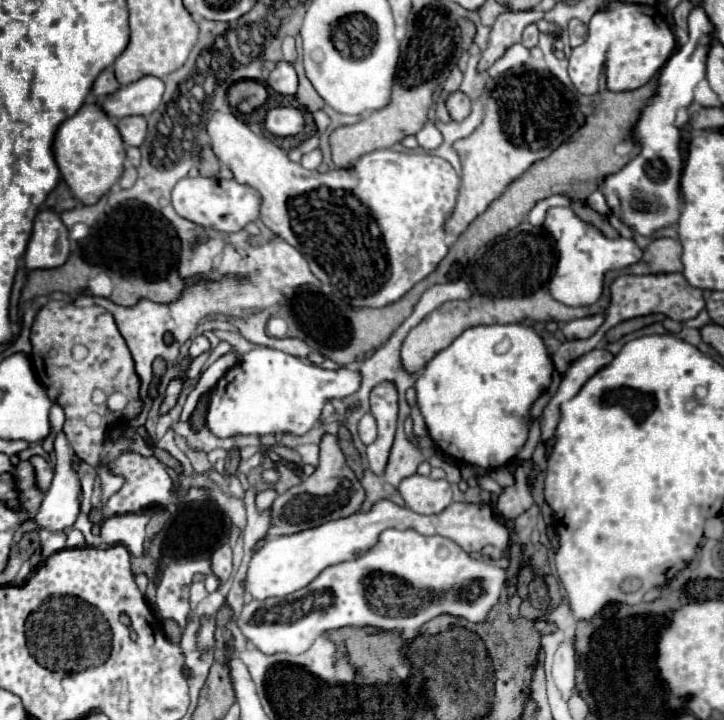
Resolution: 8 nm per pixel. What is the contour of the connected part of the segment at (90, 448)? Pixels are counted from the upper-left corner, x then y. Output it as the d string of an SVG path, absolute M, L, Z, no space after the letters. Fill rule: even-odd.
M49 299L35 317L31 329L31 345L33 345L31 361L37 379L47 389L49 399L59 403L65 411L63 433L67 435L67 441L71 443L75 455L79 455L81 461L97 467L107 429L113 425L113 421L119 415L113 413L107 407L107 403L103 405L93 403L93 393L103 391L105 395L111 393L127 395L129 405L123 411L123 417L127 419L135 417L141 411L141 403L137 403L139 379L133 369L131 353L113 321L113 315L99 305L77 307L71 305L69 301ZM75 345L87 347L89 353L85 359L81 361L73 359L71 351Z

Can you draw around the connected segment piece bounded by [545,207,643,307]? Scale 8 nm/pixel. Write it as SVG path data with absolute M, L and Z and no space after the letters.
M567 207L549 209L545 227L553 235L557 251L559 251L559 263L557 263L557 271L549 283L549 291L557 301L561 301L563 305L569 305L569 307L593 305L601 297L603 275L609 269L623 269L623 267L638 262L643 254L633 239L621 236L615 239L605 238L595 227L579 221L575 217L575 213Z

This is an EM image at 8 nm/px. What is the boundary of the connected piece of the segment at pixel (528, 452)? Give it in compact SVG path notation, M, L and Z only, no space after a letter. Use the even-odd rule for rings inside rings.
M541 417L536 419L530 428L528 439L518 454L518 458L520 460L521 459L525 459L525 461L530 460L539 442L540 435L541 435L541 431L539 427L539 419L541 419ZM519 455L523 455L523 457L519 457Z

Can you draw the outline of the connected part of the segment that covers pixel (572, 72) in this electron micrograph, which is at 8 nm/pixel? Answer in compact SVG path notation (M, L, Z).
M613 3L607 11L593 15L589 21L587 41L571 51L569 77L575 89L581 89L581 95L595 95L599 91L599 77L607 55L607 89L615 93L633 91L647 85L655 73L659 73L665 61L673 55L675 47L677 43L673 31L663 17L653 13L653 7L637 3Z

